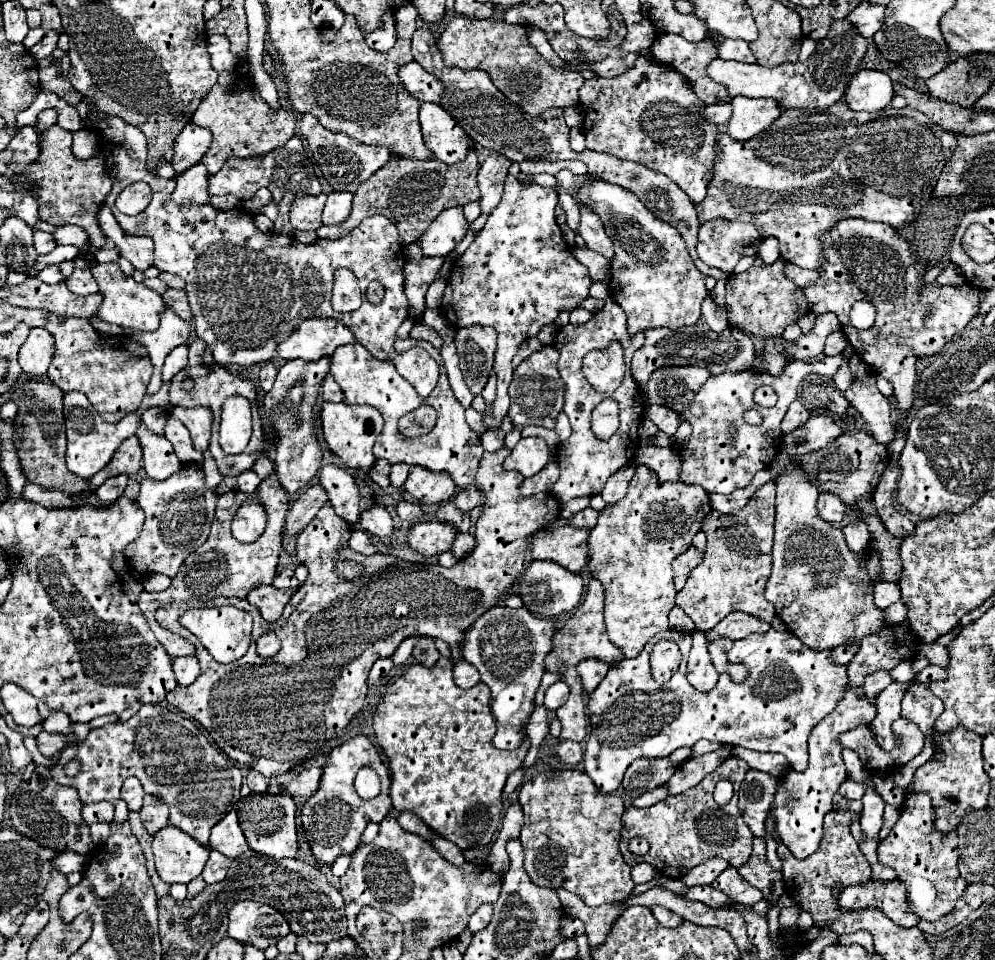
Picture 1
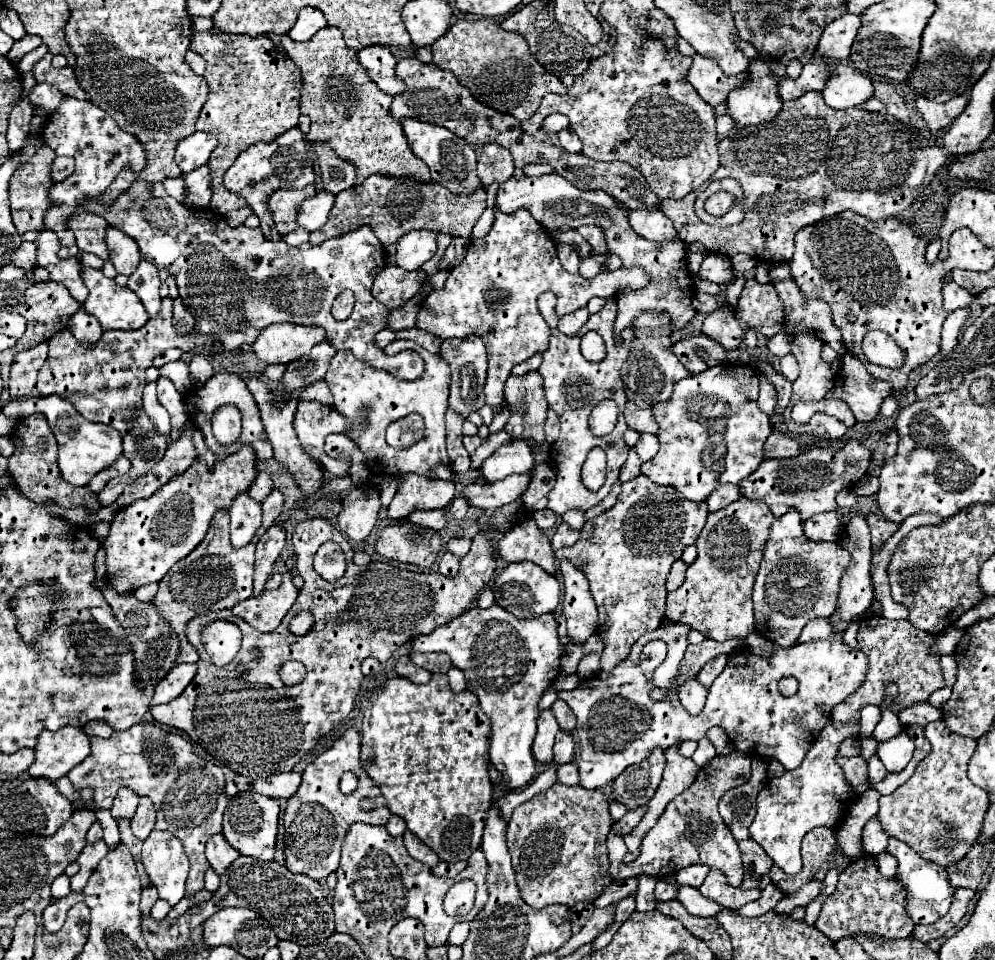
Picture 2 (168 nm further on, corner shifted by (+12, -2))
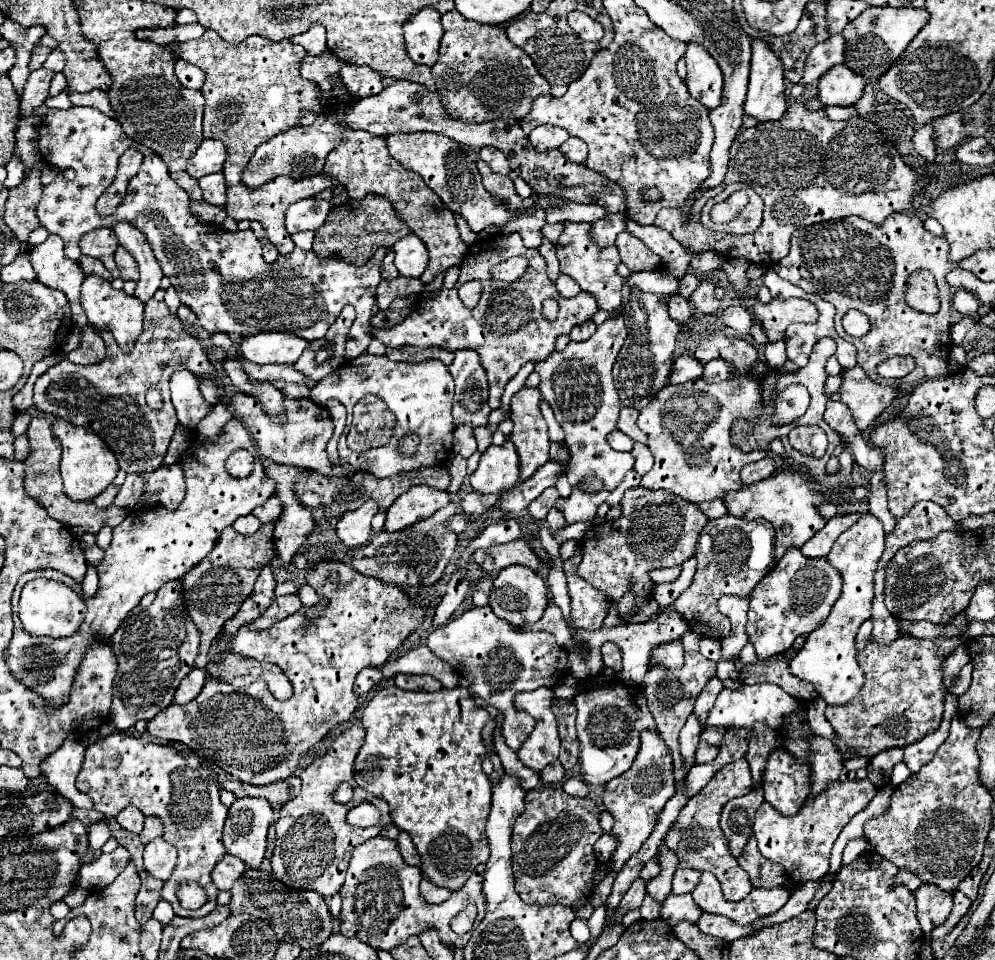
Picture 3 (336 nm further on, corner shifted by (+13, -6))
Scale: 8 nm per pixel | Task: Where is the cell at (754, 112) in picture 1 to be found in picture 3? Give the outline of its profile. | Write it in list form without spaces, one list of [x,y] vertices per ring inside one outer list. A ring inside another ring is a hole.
[[[762,40],[752,42],[750,86],[744,112],[760,122],[780,120],[786,112],[784,70],[778,54]]]

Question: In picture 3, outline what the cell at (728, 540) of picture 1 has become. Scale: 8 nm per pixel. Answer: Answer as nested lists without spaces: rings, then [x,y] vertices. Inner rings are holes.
[[[730,514],[710,520],[698,538],[696,560],[698,570],[690,588],[680,594],[674,606],[664,610],[664,614],[680,612],[692,632],[706,638],[724,638],[730,634],[730,620],[720,614],[718,598],[726,594],[744,598],[770,572],[774,562],[774,528],[768,520],[744,522],[742,518],[734,518]]]

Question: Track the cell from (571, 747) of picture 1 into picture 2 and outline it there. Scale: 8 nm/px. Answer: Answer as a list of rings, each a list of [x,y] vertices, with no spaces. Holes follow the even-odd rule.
[[[567,762],[567,764],[561,764],[559,770],[557,770],[557,780],[561,784],[569,784],[569,786],[575,786],[579,784],[579,774],[577,774],[577,766],[573,762]]]

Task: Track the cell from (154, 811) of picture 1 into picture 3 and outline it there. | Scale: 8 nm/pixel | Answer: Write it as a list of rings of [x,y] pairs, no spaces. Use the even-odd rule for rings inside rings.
[[[146,818],[140,840],[142,840],[142,844],[148,844],[148,842],[152,842],[154,838],[158,838],[162,834],[164,834],[164,824],[160,822],[160,818]]]

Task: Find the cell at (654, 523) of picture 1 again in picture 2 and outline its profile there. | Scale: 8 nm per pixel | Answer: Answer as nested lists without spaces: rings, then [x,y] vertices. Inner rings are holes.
[[[641,474],[623,484],[623,490],[613,508],[585,522],[585,526],[581,528],[583,532],[581,538],[571,548],[561,548],[555,552],[557,560],[573,562],[573,566],[581,570],[591,584],[591,594],[599,610],[597,636],[605,644],[605,650],[601,654],[601,670],[605,672],[613,670],[613,666],[617,666],[623,658],[627,658],[631,646],[639,636],[657,630],[661,626],[665,618],[665,598],[667,598],[665,580],[671,570],[671,564],[681,558],[683,550],[689,544],[695,544],[697,534],[705,526],[707,514],[709,512],[705,502],[691,502],[683,498],[683,494],[677,494],[673,486],[659,486]]]

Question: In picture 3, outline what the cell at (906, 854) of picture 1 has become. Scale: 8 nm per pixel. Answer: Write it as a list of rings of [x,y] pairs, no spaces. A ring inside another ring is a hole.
[[[924,884],[914,896],[918,902],[918,922],[922,932],[928,936],[936,926],[948,920],[952,910],[952,894],[942,892],[934,884]]]

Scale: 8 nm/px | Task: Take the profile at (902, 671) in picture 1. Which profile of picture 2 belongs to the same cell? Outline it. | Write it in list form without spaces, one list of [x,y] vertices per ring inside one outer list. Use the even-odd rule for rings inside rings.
[[[887,682],[885,684],[885,698],[883,698],[881,706],[879,706],[881,708],[881,720],[879,720],[879,724],[875,726],[875,732],[873,732],[877,742],[883,742],[883,740],[887,740],[891,736],[897,736],[903,730],[901,722],[897,720],[897,712],[893,708],[897,694],[899,694],[897,684]]]

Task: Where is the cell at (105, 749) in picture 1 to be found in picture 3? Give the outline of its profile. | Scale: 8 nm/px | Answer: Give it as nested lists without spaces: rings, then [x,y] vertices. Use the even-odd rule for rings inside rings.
[[[112,732],[86,748],[76,788],[88,794],[96,810],[106,816],[118,816],[128,804],[132,804],[138,806],[144,816],[162,818],[162,822],[166,822],[164,840],[178,848],[178,862],[170,880],[164,882],[162,900],[170,902],[176,916],[184,918],[202,918],[216,908],[218,888],[210,874],[226,854],[222,828],[228,808],[220,802],[218,776],[206,760],[194,752],[178,752],[170,744],[152,744],[144,738],[128,736],[126,732]],[[188,880],[196,880],[208,892],[208,902],[200,910],[184,910],[176,898],[178,884]]]

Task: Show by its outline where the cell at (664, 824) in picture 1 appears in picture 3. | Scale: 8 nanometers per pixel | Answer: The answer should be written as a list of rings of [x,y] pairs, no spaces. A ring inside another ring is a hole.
[[[744,758],[724,766],[698,796],[688,800],[688,804],[680,810],[676,822],[672,824],[672,828],[668,830],[668,834],[664,838],[664,844],[672,852],[676,852],[676,856],[680,860],[680,868],[712,872],[718,878],[718,882],[722,884],[724,898],[732,900],[732,902],[746,898],[752,892],[752,884],[748,880],[748,874],[738,866],[738,860],[732,858],[732,854],[728,850],[728,840],[724,838],[718,822],[720,822],[724,804],[736,796],[748,794],[750,790],[752,790],[752,776],[750,776],[748,762]]]

